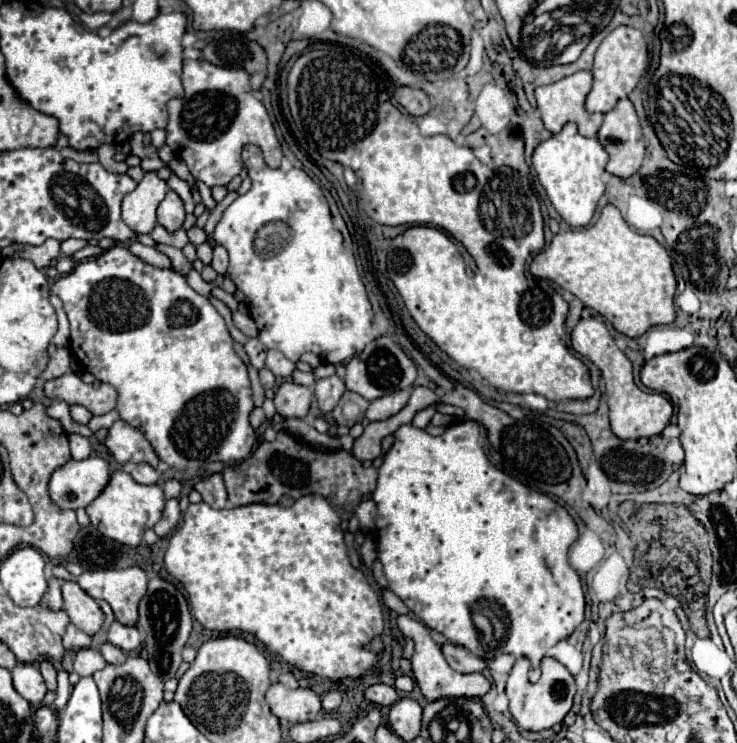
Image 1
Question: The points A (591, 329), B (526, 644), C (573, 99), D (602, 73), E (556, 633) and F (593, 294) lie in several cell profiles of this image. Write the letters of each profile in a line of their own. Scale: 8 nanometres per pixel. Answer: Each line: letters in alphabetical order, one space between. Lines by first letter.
A
B E
C
D
F

